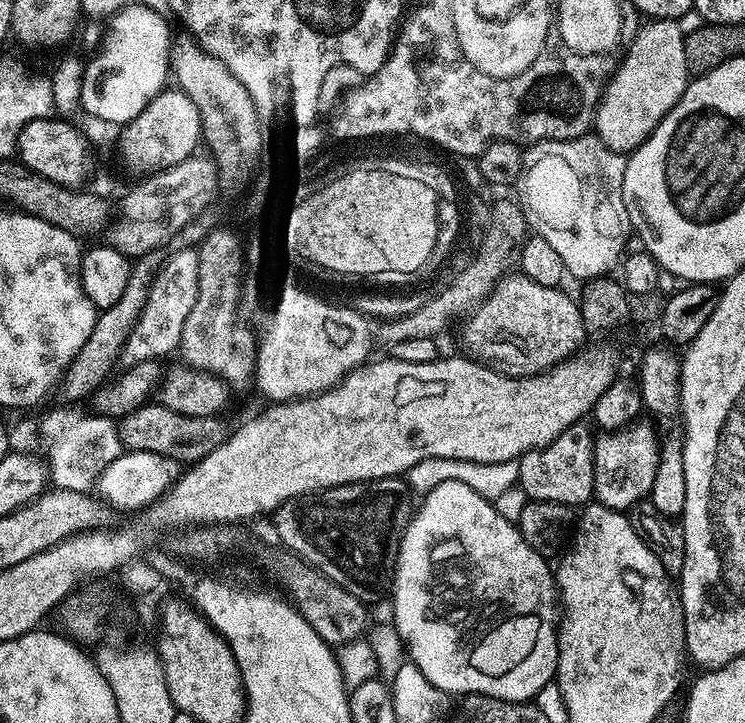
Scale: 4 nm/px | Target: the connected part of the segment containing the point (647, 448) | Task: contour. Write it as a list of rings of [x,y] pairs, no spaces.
[[[633,422],[614,432],[601,431],[592,446],[594,462],[594,496],[601,504],[617,510],[635,509],[640,499],[651,493],[660,469],[662,440],[648,424]]]

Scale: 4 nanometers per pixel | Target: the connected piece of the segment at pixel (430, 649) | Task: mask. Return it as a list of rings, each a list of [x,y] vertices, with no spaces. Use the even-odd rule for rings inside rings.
[[[442,482],[434,486],[434,490],[423,493],[421,502],[408,521],[408,528],[400,543],[396,555],[396,573],[392,575],[392,616],[395,628],[404,641],[407,659],[422,670],[426,679],[445,694],[475,694],[477,696],[493,696],[499,700],[517,702],[531,701],[547,683],[554,680],[556,663],[558,662],[558,589],[553,569],[548,569],[549,561],[540,556],[522,538],[519,527],[512,524],[496,509],[497,505],[488,500],[478,490],[470,490],[466,482]]]

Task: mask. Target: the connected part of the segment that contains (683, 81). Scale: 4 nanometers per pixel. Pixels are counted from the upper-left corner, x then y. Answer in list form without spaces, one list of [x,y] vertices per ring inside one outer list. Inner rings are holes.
[[[653,19],[633,38],[629,48],[627,45],[596,105],[594,132],[610,150],[635,152],[688,89],[690,73],[684,57],[684,38],[677,21]]]

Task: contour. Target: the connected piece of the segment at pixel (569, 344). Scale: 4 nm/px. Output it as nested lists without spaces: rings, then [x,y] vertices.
[[[522,274],[512,275],[497,281],[492,292],[463,321],[463,351],[503,376],[533,376],[575,356],[585,343],[586,331],[579,303],[564,290],[538,286]]]

